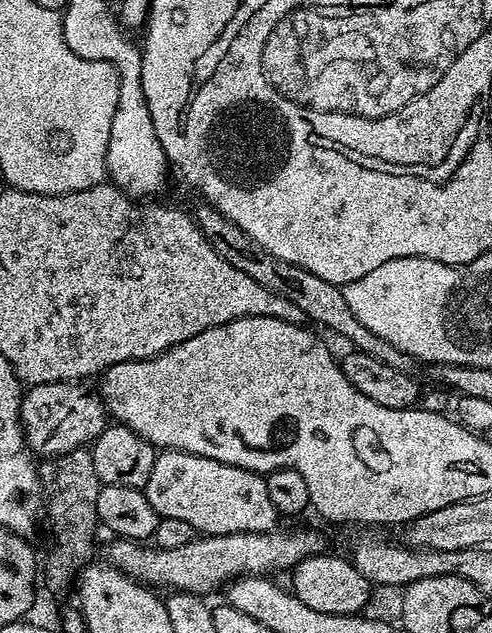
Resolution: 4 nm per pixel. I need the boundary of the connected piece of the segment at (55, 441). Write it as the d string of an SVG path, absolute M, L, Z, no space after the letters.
M64 381L61 383L46 383L36 387L27 387L22 392L19 401L19 420L23 426L23 438L32 454L35 457L54 457L64 455L70 451L77 451L86 448L94 443L95 438L100 435L109 425L107 408L103 400L94 390L91 391L79 381Z

